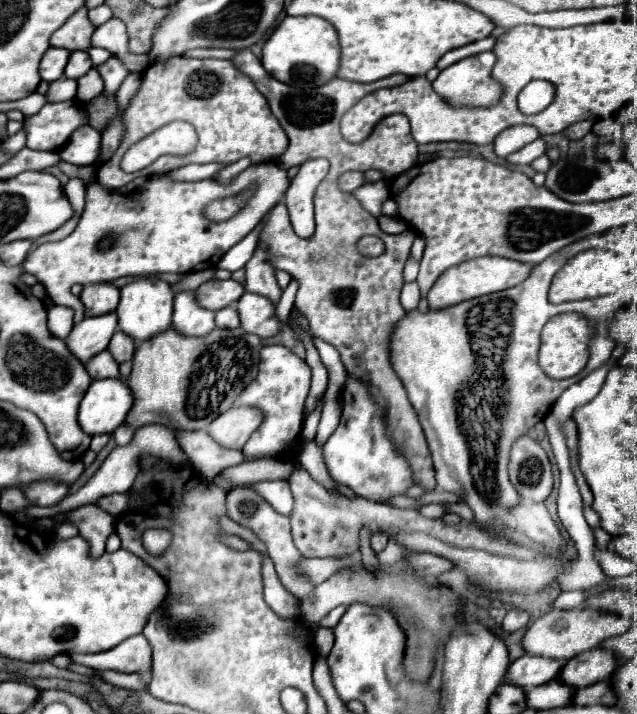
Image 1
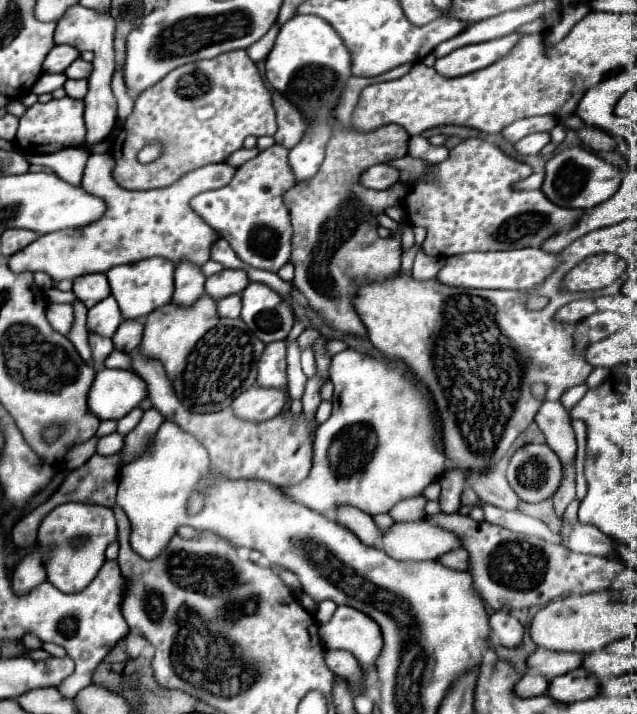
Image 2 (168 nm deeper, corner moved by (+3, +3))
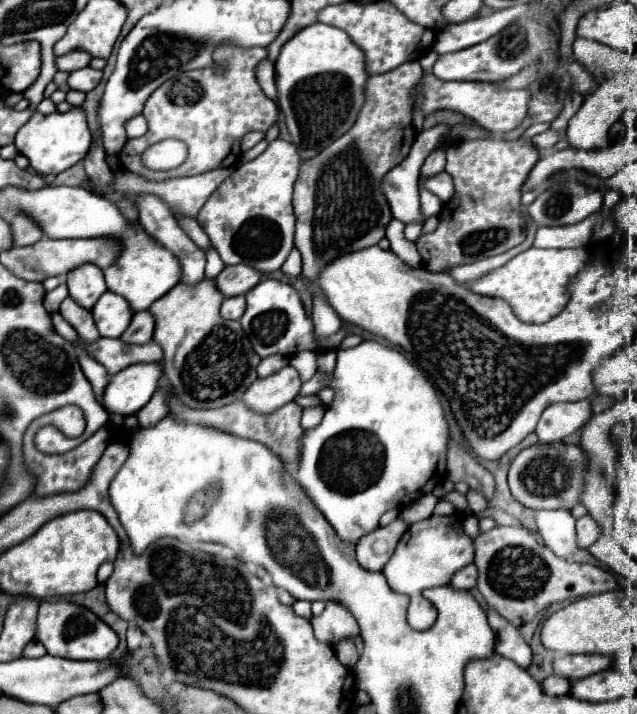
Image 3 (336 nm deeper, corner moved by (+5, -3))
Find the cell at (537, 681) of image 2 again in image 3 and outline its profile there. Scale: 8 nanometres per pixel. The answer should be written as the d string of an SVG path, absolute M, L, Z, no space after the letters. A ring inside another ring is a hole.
M551 675L541 685L543 691L547 691L547 695L569 695L571 691L571 681L563 675Z

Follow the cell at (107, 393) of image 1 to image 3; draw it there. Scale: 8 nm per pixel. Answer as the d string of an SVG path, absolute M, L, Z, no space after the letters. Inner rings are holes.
M135 363L109 379L103 405L111 413L135 415L155 393L163 375L161 363Z

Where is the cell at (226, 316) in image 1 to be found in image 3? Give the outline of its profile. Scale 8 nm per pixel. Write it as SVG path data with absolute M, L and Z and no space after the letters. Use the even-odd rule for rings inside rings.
M239 295L239 297L229 297L223 301L221 305L221 317L223 319L241 319L241 315L245 313L245 297Z

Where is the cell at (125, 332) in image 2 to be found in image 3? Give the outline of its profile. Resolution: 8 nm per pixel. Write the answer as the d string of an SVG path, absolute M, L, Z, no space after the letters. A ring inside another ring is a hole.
M139 311L133 315L131 325L127 327L127 331L121 335L121 339L125 343L147 343L153 339L153 331L155 331L155 319L149 311Z

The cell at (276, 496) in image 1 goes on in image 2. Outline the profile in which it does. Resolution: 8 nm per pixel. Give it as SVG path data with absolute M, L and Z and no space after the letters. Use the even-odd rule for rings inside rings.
M345 349L331 359L329 377L335 385L333 413L317 427L313 469L301 485L285 487L281 493L319 513L325 513L325 509L333 509L339 503L349 503L369 515L389 513L399 501L421 495L421 491L441 475L445 463L443 449L437 447L439 425L433 401L421 383L401 365L387 359L371 359L351 349Z

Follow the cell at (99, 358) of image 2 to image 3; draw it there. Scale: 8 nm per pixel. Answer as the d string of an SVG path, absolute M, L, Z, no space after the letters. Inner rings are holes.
M67 297L61 303L59 313L77 329L79 335L83 335L83 339L99 339L99 331L95 327L91 311L85 309L85 307L81 307L81 305L77 305L71 297Z

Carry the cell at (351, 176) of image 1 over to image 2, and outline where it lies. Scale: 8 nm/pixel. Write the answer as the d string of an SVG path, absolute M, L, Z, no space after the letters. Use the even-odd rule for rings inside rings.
M373 165L359 177L359 183L369 189L389 189L397 181L399 181L399 171L389 165Z

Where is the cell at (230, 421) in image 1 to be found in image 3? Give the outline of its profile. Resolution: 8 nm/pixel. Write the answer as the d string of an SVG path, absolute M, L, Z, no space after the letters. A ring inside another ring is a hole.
M287 365L285 369L265 379L257 379L245 391L243 401L247 403L247 407L253 407L253 411L275 411L285 403L291 403L297 397L301 385L303 383L297 369Z

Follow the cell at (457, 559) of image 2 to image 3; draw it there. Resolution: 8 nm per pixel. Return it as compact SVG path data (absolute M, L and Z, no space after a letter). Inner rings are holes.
M467 565L461 571L455 573L455 577L451 579L451 587L455 589L473 589L477 585L477 567L475 565Z

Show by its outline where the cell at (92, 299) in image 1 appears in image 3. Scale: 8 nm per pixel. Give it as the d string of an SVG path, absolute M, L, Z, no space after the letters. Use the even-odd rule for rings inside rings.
M83 263L71 269L67 273L67 287L69 295L85 309L91 309L95 301L107 291L103 271L93 263Z

